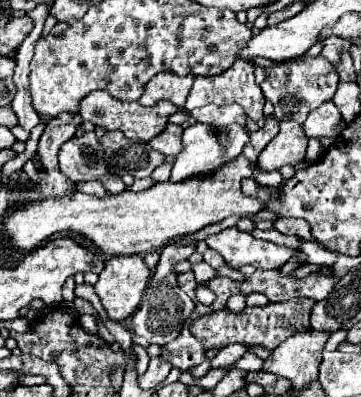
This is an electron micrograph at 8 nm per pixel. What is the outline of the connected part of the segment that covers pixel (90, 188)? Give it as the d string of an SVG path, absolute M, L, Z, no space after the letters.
M90 181L76 184L76 189L86 194L96 195L102 198L106 195L107 191L104 189L100 182Z

